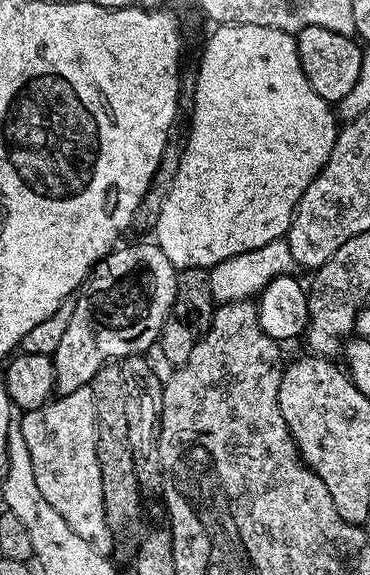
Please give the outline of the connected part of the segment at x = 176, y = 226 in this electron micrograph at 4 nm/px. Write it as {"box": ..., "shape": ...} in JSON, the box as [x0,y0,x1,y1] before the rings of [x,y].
{"box":[153,24,337,270],"shape":[[[220,24],[214,30],[199,60],[195,109],[181,166],[153,227],[154,243],[179,270],[210,270],[234,255],[284,239],[301,194],[325,166],[337,135],[336,113],[309,86],[292,33],[248,24]]]}

